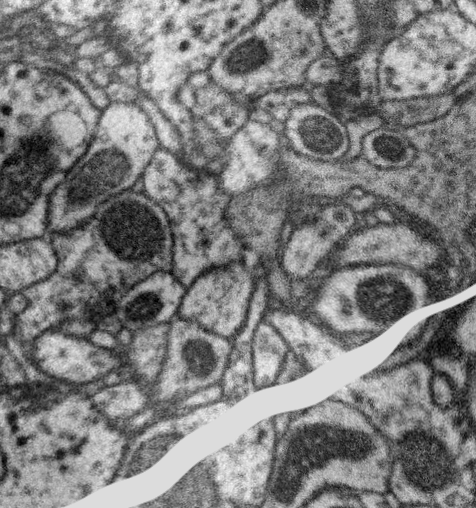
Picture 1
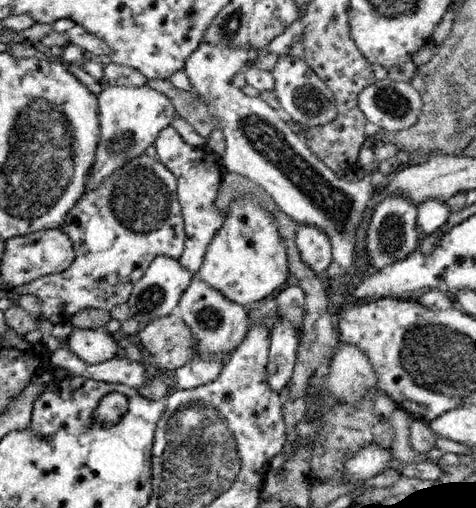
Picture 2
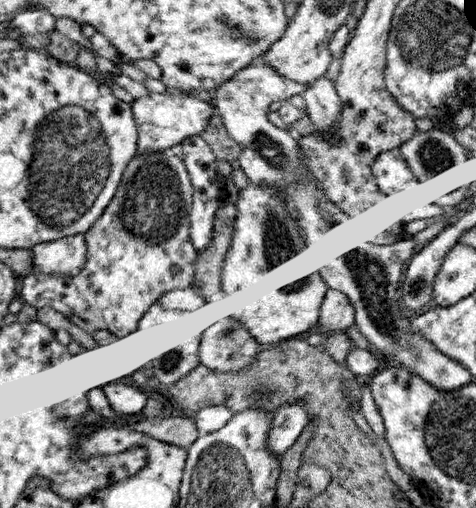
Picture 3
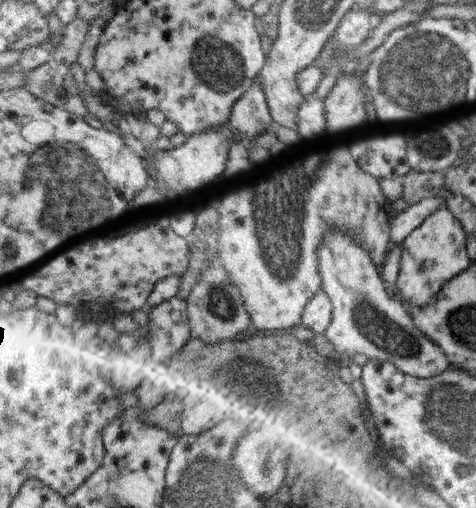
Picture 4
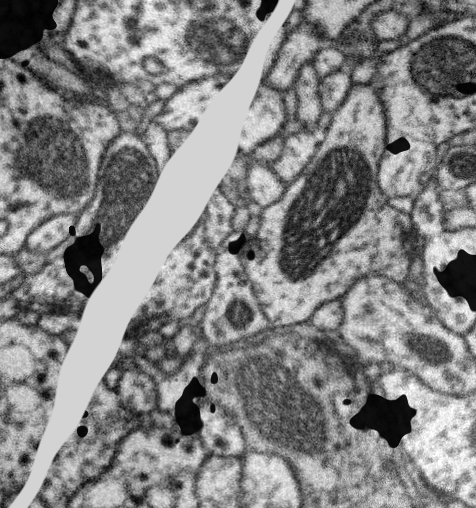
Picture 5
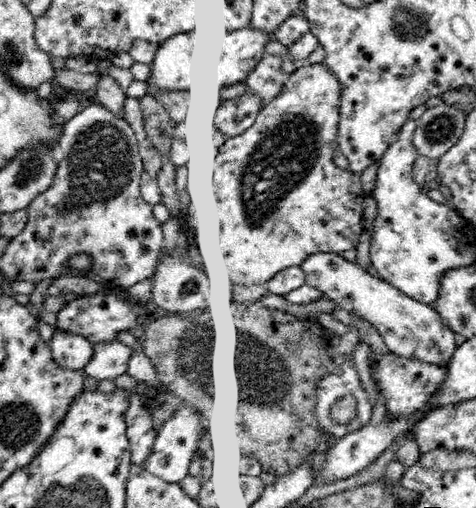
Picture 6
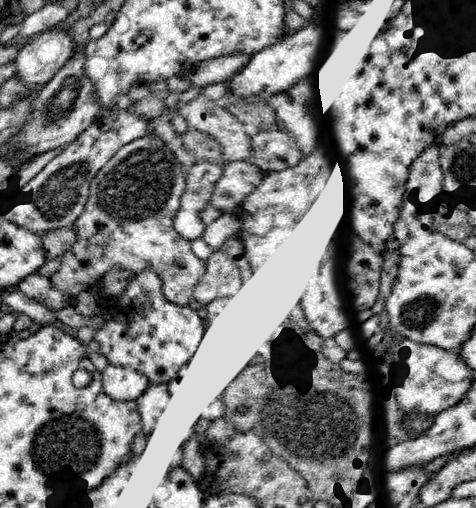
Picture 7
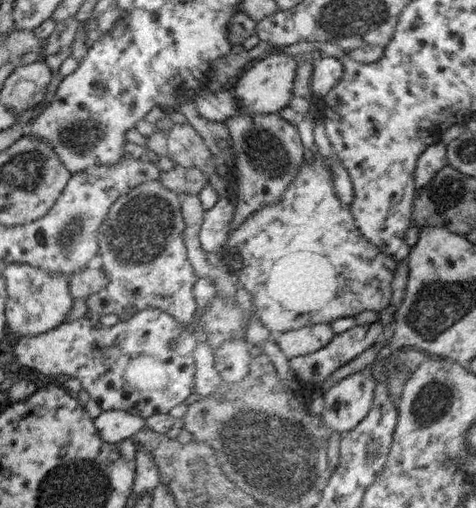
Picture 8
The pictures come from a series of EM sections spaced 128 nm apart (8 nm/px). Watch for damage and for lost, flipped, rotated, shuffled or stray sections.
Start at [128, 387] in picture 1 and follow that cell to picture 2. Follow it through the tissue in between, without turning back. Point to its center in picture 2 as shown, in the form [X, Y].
[119, 371]

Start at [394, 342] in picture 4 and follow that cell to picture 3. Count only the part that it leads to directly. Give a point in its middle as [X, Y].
[367, 273]

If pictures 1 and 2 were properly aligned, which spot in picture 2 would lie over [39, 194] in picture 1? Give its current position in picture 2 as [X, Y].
[54, 189]

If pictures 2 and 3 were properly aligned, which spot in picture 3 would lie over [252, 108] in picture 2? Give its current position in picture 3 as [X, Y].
[283, 139]

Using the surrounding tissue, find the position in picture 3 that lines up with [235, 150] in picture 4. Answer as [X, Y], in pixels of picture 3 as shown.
[233, 102]

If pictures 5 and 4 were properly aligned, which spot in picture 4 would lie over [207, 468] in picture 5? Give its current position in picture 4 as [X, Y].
[177, 454]

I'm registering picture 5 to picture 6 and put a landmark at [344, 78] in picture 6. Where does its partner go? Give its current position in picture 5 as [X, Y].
[383, 115]

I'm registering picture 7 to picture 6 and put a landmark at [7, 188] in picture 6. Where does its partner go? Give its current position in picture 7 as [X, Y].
[35, 215]

